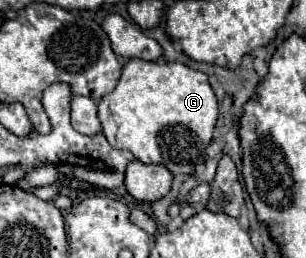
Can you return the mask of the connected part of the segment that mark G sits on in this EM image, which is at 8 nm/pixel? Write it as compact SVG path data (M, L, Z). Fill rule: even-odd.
M130 59L116 89L98 101L98 119L112 147L130 151L142 163L160 163L174 175L194 175L212 141L218 103L204 73L184 63Z

